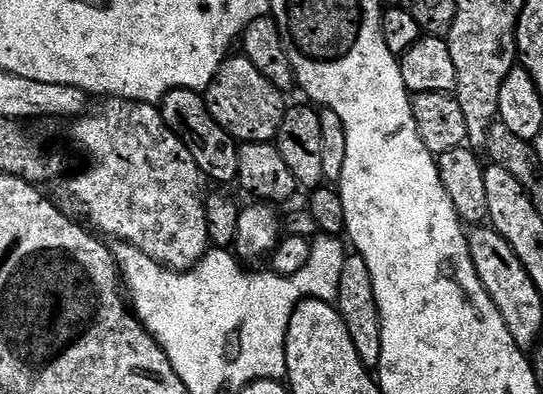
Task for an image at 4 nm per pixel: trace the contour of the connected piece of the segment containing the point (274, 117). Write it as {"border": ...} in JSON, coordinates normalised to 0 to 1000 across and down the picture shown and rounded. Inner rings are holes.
{"border":[[[446,140],[420,142],[411,168],[400,180],[396,198],[378,228],[385,292],[422,332],[435,358],[495,358],[505,360],[506,345],[521,310],[525,284],[523,239],[516,236],[459,150]]]}

